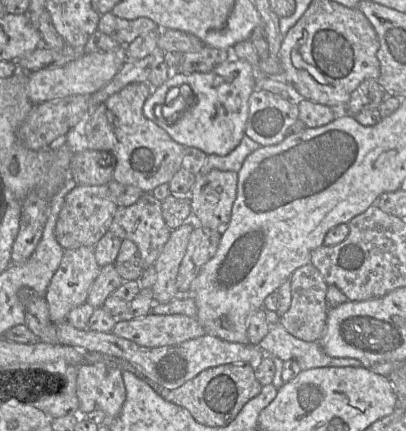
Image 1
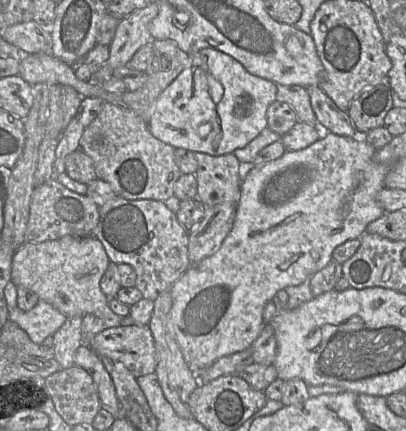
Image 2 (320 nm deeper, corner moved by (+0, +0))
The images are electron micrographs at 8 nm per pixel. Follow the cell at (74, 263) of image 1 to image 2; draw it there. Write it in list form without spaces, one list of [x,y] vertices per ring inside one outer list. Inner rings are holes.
[[[67,317],[63,325],[53,334],[54,357],[61,369],[74,365],[74,355],[83,344],[81,334],[82,317]]]

